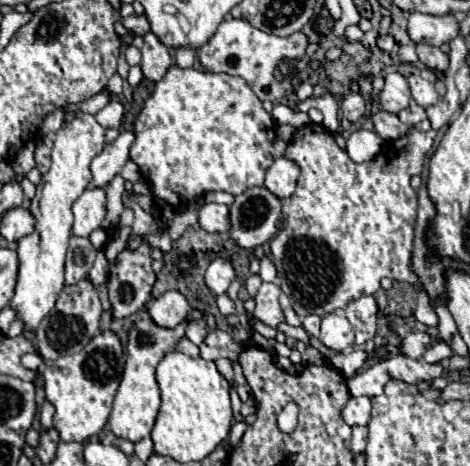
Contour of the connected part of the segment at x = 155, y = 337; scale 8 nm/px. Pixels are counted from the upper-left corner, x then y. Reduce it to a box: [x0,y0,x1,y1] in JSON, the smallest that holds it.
[109,311,203,443]

